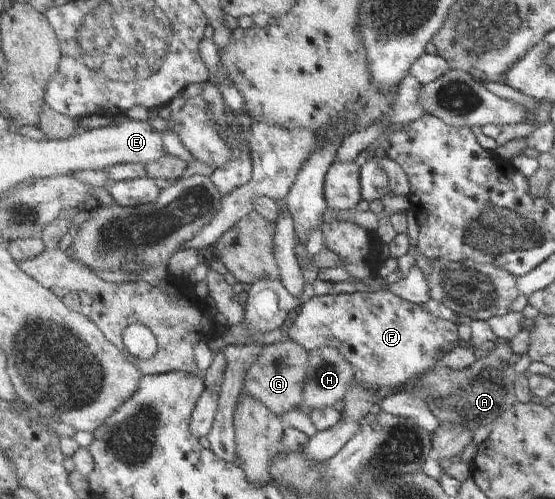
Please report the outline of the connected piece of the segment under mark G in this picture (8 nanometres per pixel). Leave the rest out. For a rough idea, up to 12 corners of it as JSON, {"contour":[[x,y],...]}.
{"contour":[[264,345],[242,394],[274,415],[303,402],[310,351]]}

